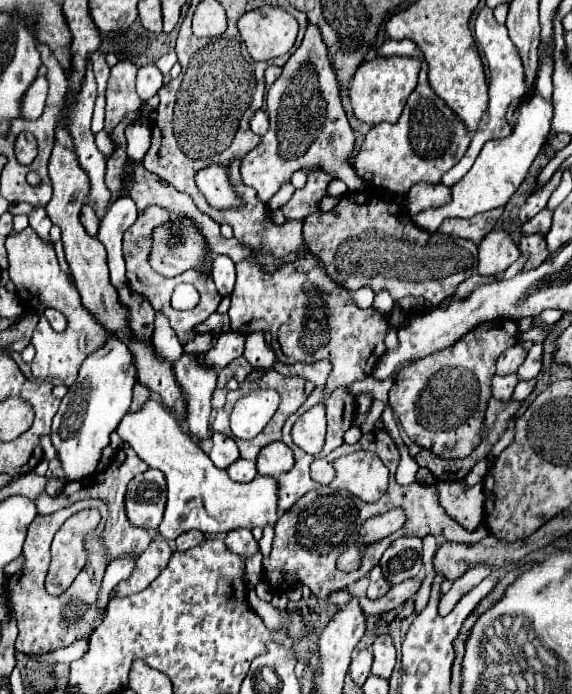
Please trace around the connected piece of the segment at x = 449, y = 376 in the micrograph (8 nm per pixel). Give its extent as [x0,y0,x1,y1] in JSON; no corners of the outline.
[389,319,517,457]

